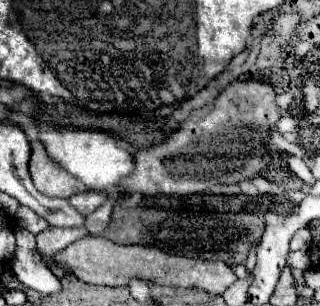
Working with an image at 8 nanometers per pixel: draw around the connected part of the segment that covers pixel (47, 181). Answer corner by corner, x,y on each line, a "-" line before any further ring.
32,140
30,176
36,190
50,198
68,198
72,194
84,192
84,186
80,186
80,182
76,182
70,174
64,174
64,170
60,170
56,162
48,162
44,146
40,146
40,142
36,140

